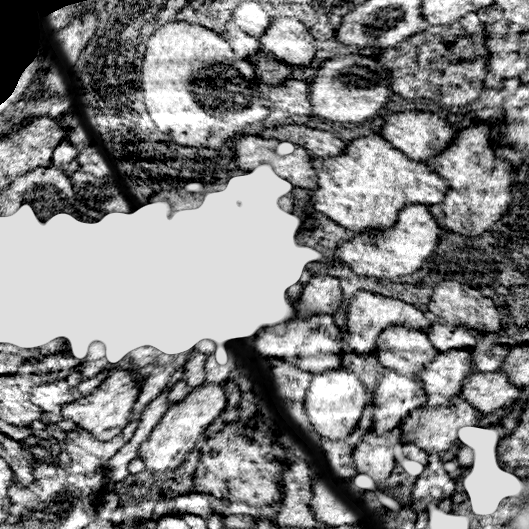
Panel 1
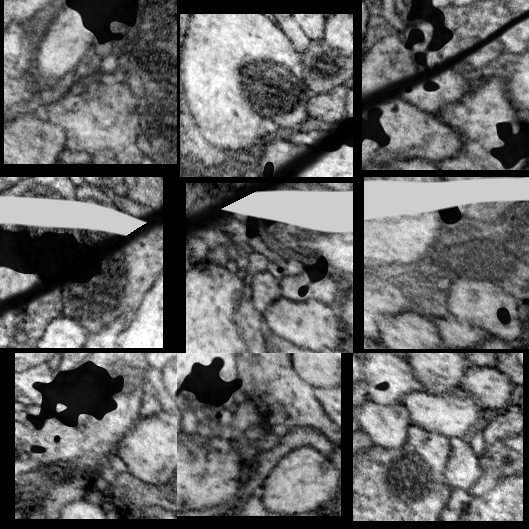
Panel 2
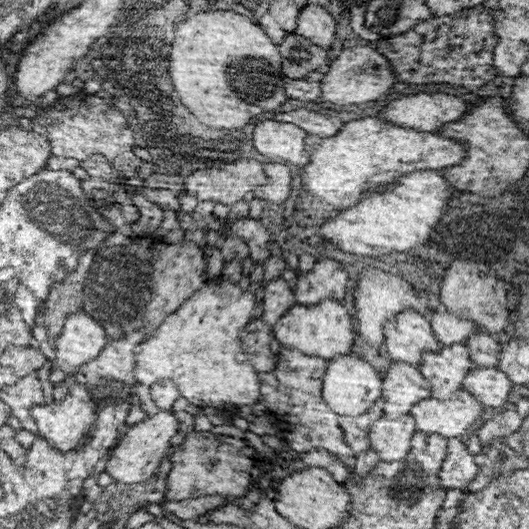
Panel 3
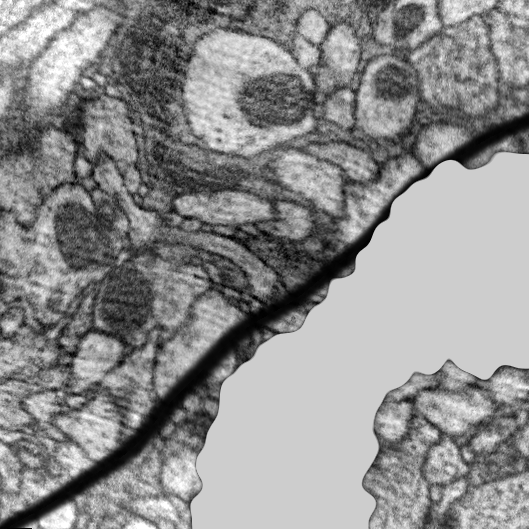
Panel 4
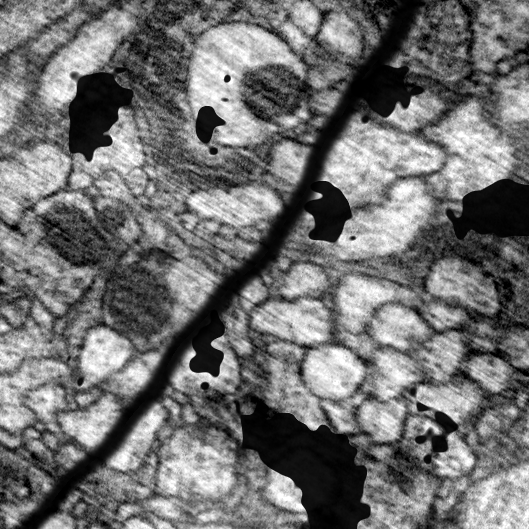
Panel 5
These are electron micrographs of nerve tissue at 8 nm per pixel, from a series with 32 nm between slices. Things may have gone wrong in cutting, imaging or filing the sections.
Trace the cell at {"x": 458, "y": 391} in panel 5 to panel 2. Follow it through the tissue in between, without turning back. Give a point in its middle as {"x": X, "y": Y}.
{"x": 449, "y": 417}

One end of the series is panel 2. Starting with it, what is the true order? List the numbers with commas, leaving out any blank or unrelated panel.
2, 3, 5, 1, 4

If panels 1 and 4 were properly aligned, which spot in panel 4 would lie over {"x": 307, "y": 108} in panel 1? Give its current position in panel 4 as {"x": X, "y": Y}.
{"x": 350, "y": 122}

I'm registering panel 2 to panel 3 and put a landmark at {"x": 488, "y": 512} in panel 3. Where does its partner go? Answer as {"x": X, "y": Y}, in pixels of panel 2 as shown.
{"x": 494, "y": 515}

